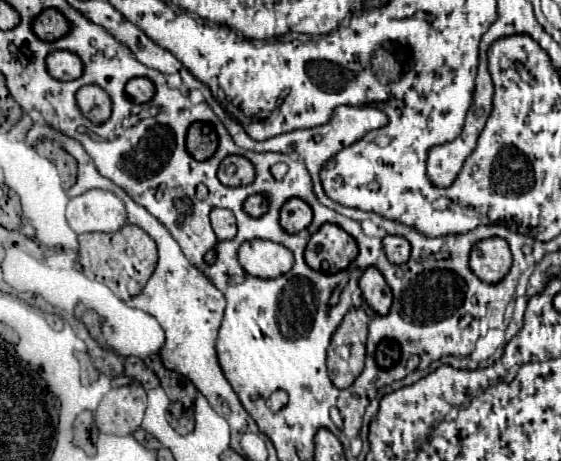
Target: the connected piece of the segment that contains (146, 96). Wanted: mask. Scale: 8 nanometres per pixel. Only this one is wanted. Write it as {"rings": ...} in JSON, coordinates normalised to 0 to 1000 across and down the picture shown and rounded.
{"rings":[[[235,169],[225,182],[225,204],[242,226],[260,226],[275,208],[275,182],[264,169]]]}

